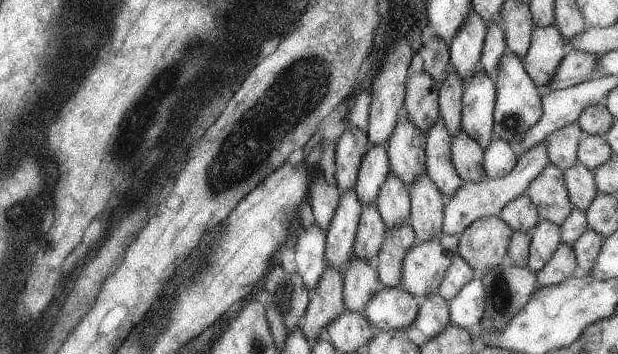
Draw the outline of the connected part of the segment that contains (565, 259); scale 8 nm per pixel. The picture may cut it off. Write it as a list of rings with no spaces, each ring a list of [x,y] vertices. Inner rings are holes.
[[[561,243],[547,266],[535,273],[537,284],[540,287],[560,284],[564,279],[572,277],[576,266],[577,260],[573,248]]]

